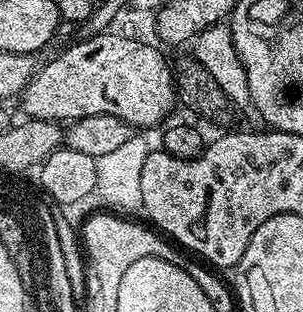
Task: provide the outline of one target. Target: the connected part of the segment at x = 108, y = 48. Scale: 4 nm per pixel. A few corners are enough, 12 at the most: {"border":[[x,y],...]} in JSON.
{"border":[[108,32],[48,59],[29,118],[102,114],[134,128],[172,112],[170,59]]}

